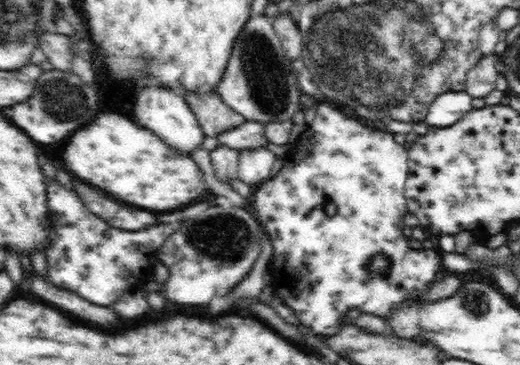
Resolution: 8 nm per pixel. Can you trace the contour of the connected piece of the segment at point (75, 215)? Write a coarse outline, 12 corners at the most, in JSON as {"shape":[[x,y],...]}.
{"shape":[[48,180],[47,279],[108,306],[153,276],[170,224],[114,228]]}

